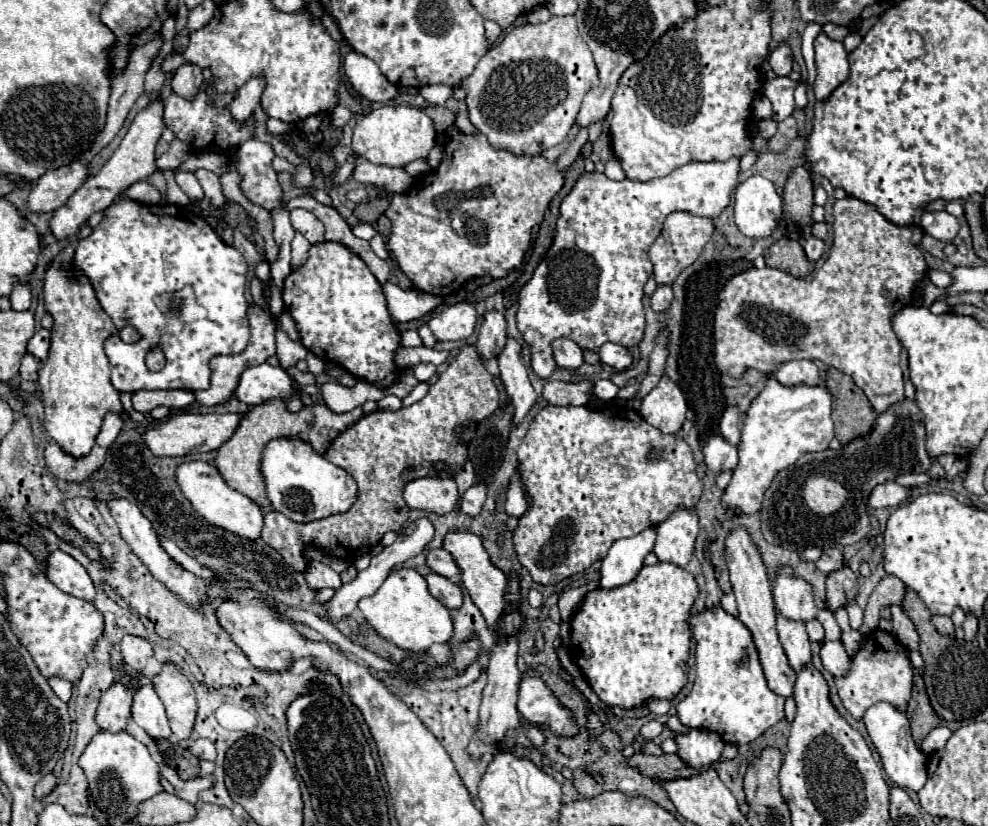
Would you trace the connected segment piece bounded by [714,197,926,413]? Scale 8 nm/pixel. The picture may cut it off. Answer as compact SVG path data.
M844 197L840 201L834 203L834 243L830 247L828 259L824 261L824 265L818 269L818 273L812 277L812 281L806 279L796 279L780 269L772 269L772 267L764 267L764 269L748 269L744 273L738 273L736 277L732 277L724 291L720 293L720 303L716 307L716 315L714 315L714 359L716 359L716 367L722 373L728 373L732 377L742 377L744 375L744 367L762 371L762 373L772 373L780 363L784 361L792 361L796 357L804 357L804 359L821 360L828 365L834 367L846 375L850 375L854 379L854 383L866 393L868 401L872 403L872 407L876 409L876 413L884 413L890 405L898 403L904 399L904 377L902 377L902 369L900 369L900 351L902 345L896 337L896 333L892 331L890 319L896 311L900 311L904 305L908 305L914 299L914 289L918 285L918 281L926 275L926 261L922 257L922 251L918 249L918 243L922 239L922 229L920 227L900 227L890 223L888 219L884 219L878 209L866 201L860 201L856 197Z

